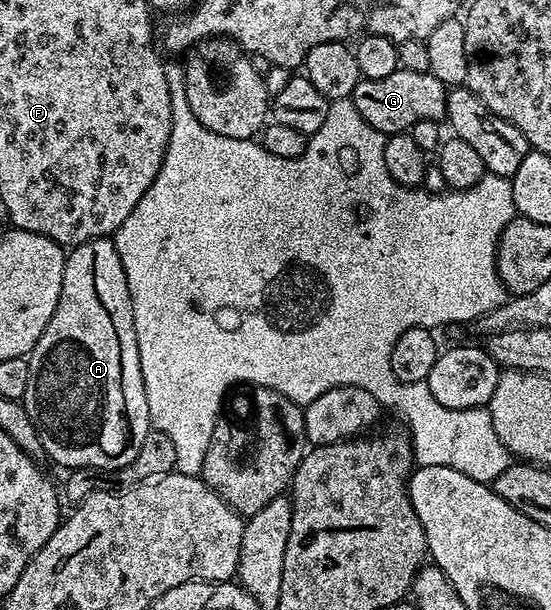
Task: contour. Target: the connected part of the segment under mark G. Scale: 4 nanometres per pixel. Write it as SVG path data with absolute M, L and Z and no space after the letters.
M397 69L389 76L381 76L381 80L363 78L357 88L353 88L351 102L385 136L410 131L417 120L433 120L442 123L447 116L448 87L437 80L437 76L427 72L409 72Z

